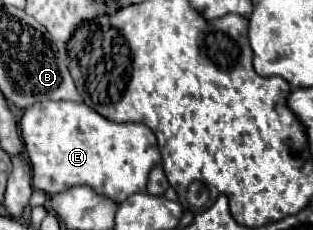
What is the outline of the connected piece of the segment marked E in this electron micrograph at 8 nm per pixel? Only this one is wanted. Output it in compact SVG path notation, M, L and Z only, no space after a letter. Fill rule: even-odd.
M40 101L24 111L20 121L24 147L32 165L32 185L48 195L58 195L70 187L88 185L100 195L106 195L118 203L134 193L146 193L146 179L152 167L160 165L162 157L158 151L156 135L144 123L114 123L98 115L84 103L76 101Z

